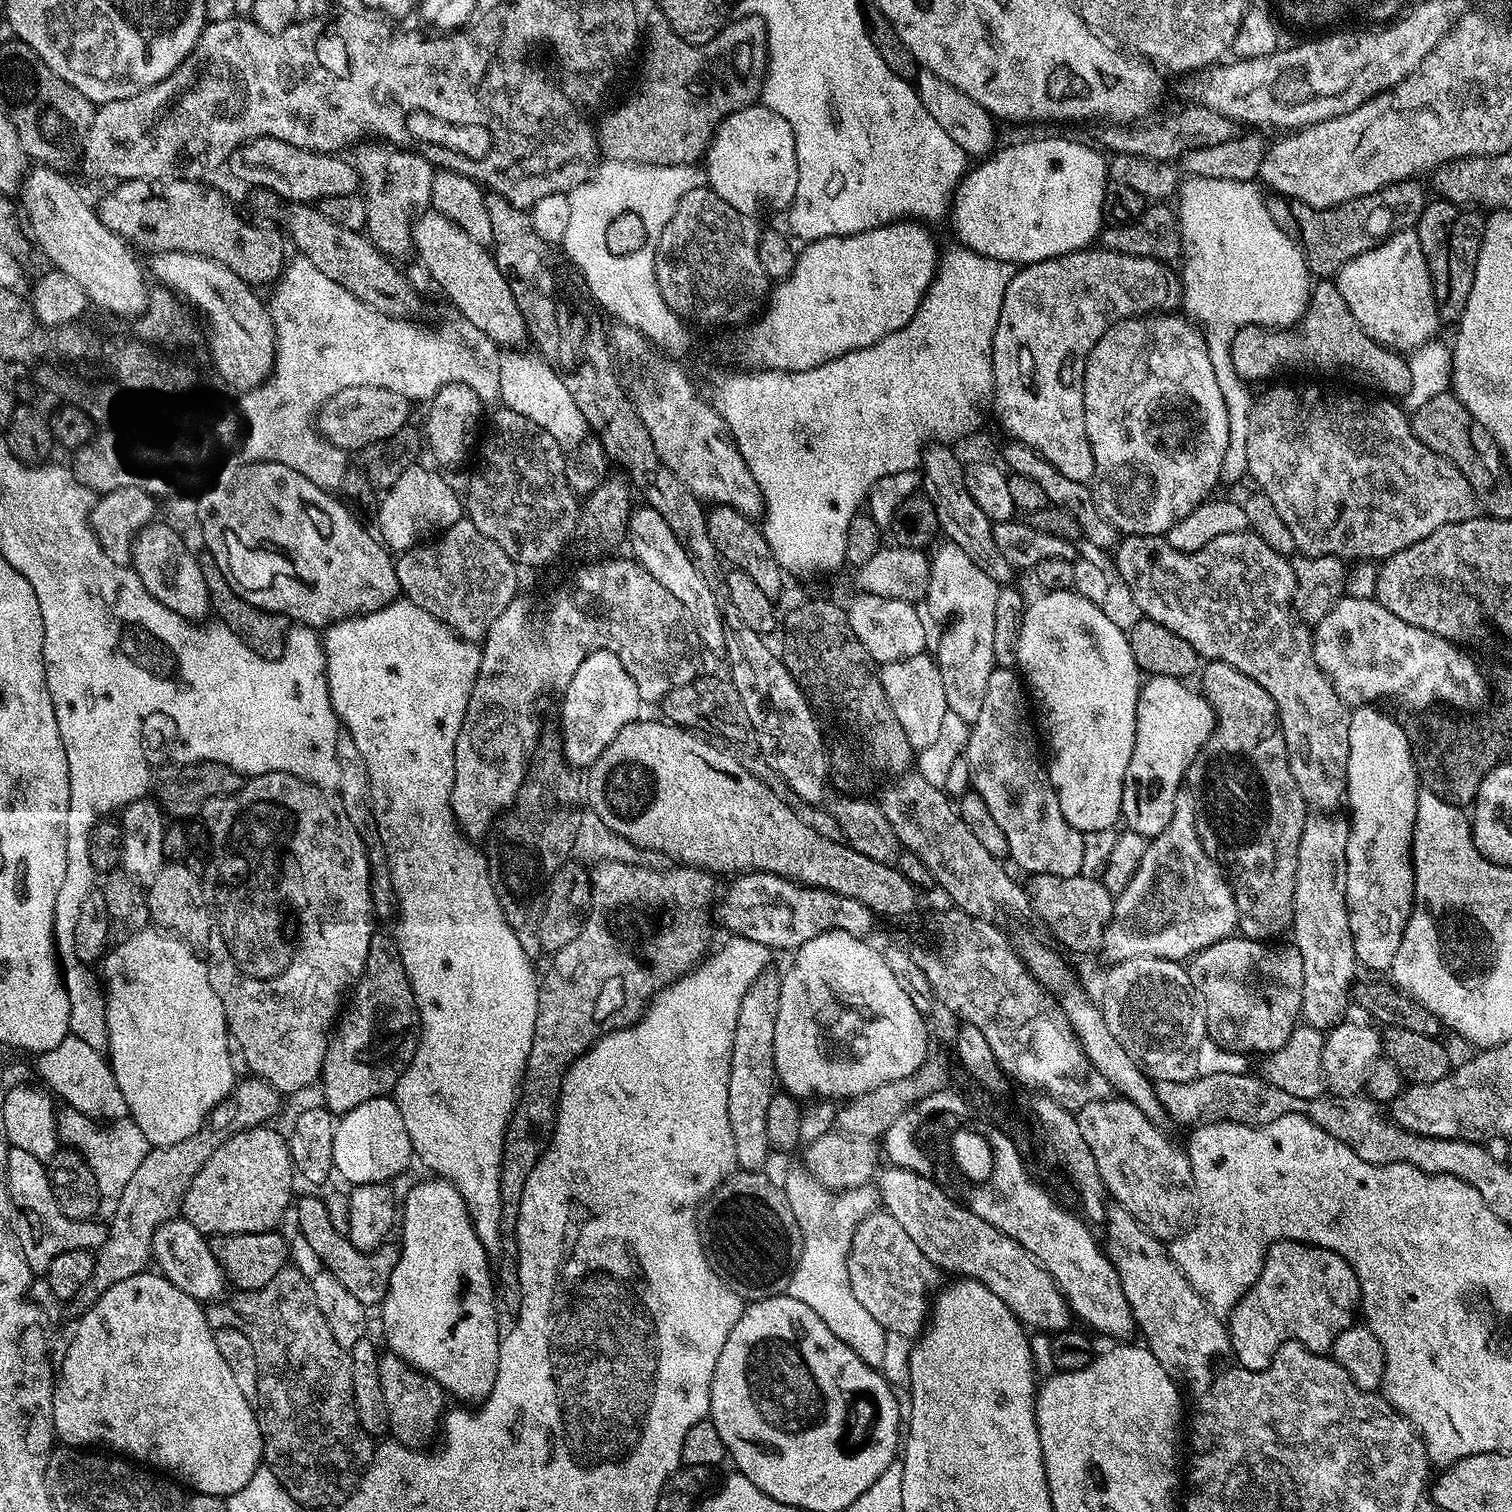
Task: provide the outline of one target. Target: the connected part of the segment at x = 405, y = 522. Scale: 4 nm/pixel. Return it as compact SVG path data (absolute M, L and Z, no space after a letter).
M413 466L406 470L406 474L402 474L402 478L398 478L398 482L394 482L394 486L387 489L383 493L380 501L380 519L378 521L378 536L381 541L393 553L399 554L407 552L409 548L414 548L418 544L431 541L437 534L443 534L448 528L454 526L456 522L462 519L462 496L455 492L438 473L437 469L420 468L421 466Z

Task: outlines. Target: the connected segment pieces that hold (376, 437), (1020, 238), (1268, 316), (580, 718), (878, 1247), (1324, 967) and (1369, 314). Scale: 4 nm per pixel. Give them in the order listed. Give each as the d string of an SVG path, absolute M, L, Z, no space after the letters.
M350 386L346 390L338 390L334 398L330 398L320 408L318 413L318 431L326 437L331 444L343 448L349 454L359 453L361 450L371 446L374 442L390 438L399 428L409 423L408 408L410 401L400 392L386 390L378 386Z
M1060 136L1002 148L977 163L980 165L975 165L956 188L950 221L960 239L957 241L1013 266L1037 264L1089 247L1104 224L1102 202L1109 181L1105 153Z
M1193 176L1185 179L1178 189L1178 201L1180 200L1180 208L1178 207L1178 219L1180 222L1180 251L1182 253L1182 261L1184 265L1178 268L1180 282L1188 280L1188 276L1192 276L1192 280L1196 280L1196 276L1200 276L1200 288L1208 288L1208 300L1204 300L1204 304L1208 304L1208 312L1228 312L1228 316L1224 316L1224 320L1228 320L1228 336L1233 339L1236 332L1243 328L1249 328L1251 324L1259 328L1291 328L1297 324L1304 316L1304 311L1308 309L1308 297L1312 295L1313 285L1308 284L1310 281L1310 273L1308 263L1304 260L1304 249L1300 247L1295 239L1292 240L1276 225L1276 220L1272 217L1270 209L1264 205L1264 200L1260 197L1261 189L1252 182L1238 182L1237 180L1223 180L1222 178L1198 178Z
M612 652L590 654L574 670L568 687L563 689L564 705L560 708L562 731L562 751L565 760L577 770L587 769L618 738L618 734L628 724L634 723L641 715L642 701L634 678L622 666L622 662Z
M877 1210L870 1212L865 1220L860 1221L852 1230L852 1245L846 1253L846 1270L850 1274L850 1290L854 1290L854 1298L862 1302L875 1320L887 1331L897 1331L911 1338L921 1335L930 1312L930 1292L928 1287L936 1280L938 1269L929 1262L926 1254L918 1250L918 1245L906 1234L898 1218L888 1212Z
M1309 814L1298 842L1298 870L1294 882L1290 932L1296 935L1294 943L1302 954L1302 1020L1310 1027L1321 1030L1335 1028L1345 1019L1348 1000L1350 1004L1350 989L1357 979L1358 961L1354 954L1346 906L1346 842L1349 827L1349 821L1339 820L1336 814Z
M1415 230L1395 232L1376 247L1350 258L1336 273L1334 283L1364 333L1388 349L1418 349L1442 327L1430 270Z

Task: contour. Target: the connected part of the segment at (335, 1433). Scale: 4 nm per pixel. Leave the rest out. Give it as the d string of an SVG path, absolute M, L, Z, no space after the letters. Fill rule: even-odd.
M300 1271L296 1276L284 1276L280 1308L276 1308L276 1300L264 1300L264 1308L260 1308L260 1296L264 1296L264 1292L272 1288L267 1283L258 1289L233 1293L226 1298L228 1308L218 1312L211 1312L206 1308L205 1316L213 1331L226 1328L242 1330L250 1340L260 1375L255 1403L260 1433L263 1436L263 1463L296 1502L306 1505L310 1510L316 1510L328 1506L335 1508L348 1500L368 1468L375 1447L373 1437L358 1422L353 1396L352 1355L349 1349L335 1341L319 1308L300 1308L300 1288L304 1288L300 1280L305 1277ZM288 1288L296 1288L296 1296L292 1296L292 1300L296 1300L296 1308L288 1304Z

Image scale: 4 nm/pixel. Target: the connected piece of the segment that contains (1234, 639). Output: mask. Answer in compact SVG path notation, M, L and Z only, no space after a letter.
M1251 530L1222 534L1214 542L1206 542L1202 550L1193 552L1174 550L1164 536L1124 536L1114 555L1117 574L1124 579L1133 602L1147 619L1166 626L1166 630L1174 630L1178 638L1186 638L1205 661L1221 660L1234 666L1234 670L1242 670L1242 674L1254 678L1274 698L1286 738L1290 774L1298 782L1305 804L1316 810L1336 810L1339 804L1341 807L1348 795L1346 762L1350 754L1352 714L1314 658L1313 629L1301 622L1294 611L1296 579L1291 559L1278 554L1278 550L1270 550Z

